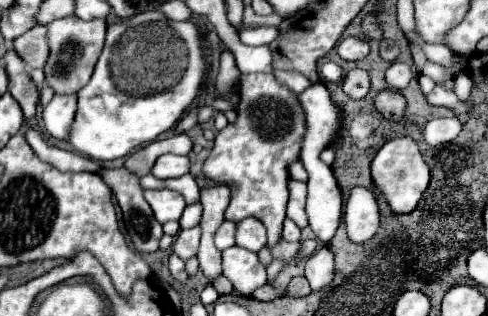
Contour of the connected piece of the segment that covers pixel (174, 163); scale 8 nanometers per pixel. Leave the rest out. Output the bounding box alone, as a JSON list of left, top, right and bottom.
[152,154,190,178]

